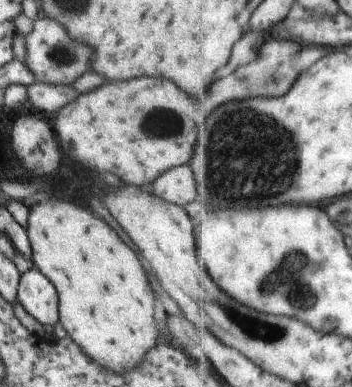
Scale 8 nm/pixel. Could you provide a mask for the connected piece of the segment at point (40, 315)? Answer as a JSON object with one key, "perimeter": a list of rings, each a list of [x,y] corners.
{"perimeter":[[[36,267],[21,274],[16,293],[20,305],[42,325],[60,321],[58,293],[54,284]]]}

